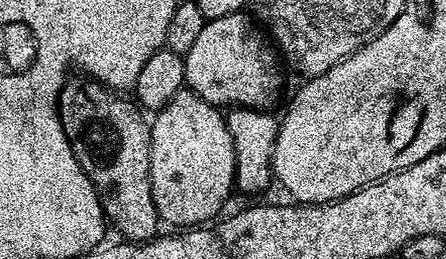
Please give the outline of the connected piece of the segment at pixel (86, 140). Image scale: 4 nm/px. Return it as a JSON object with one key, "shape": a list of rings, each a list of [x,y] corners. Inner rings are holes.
{"shape":[[[76,75],[64,82],[60,92],[60,122],[66,131],[66,139],[80,164],[80,170],[90,179],[100,197],[100,206],[109,226],[121,233],[128,243],[143,243],[157,236],[156,225],[161,224],[158,211],[154,207],[154,195],[150,191],[150,139],[151,124],[145,114],[127,96],[113,91],[106,85],[84,75]]]}

